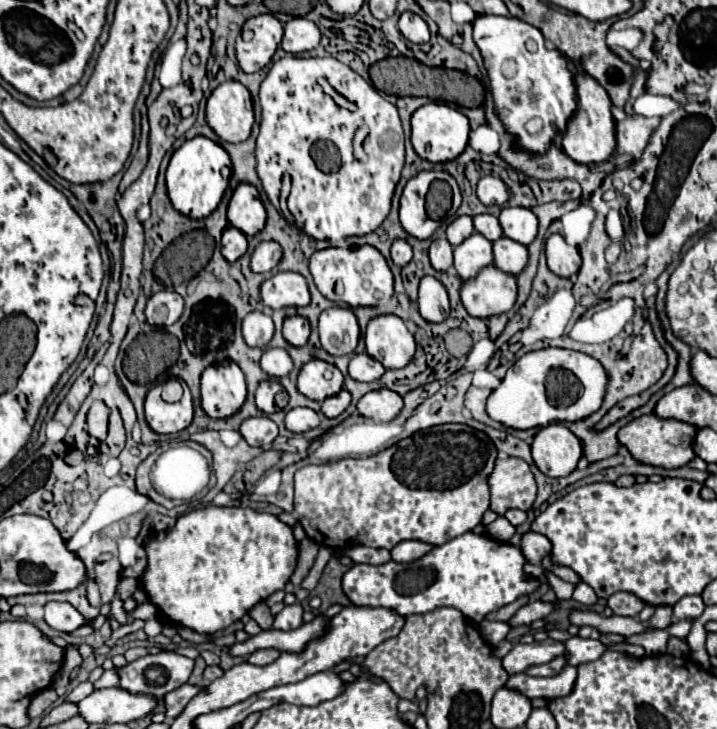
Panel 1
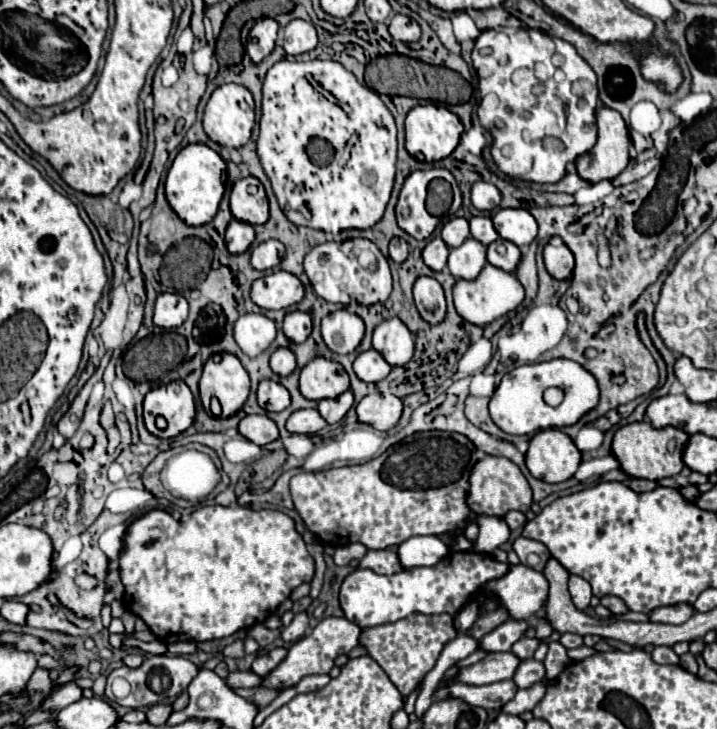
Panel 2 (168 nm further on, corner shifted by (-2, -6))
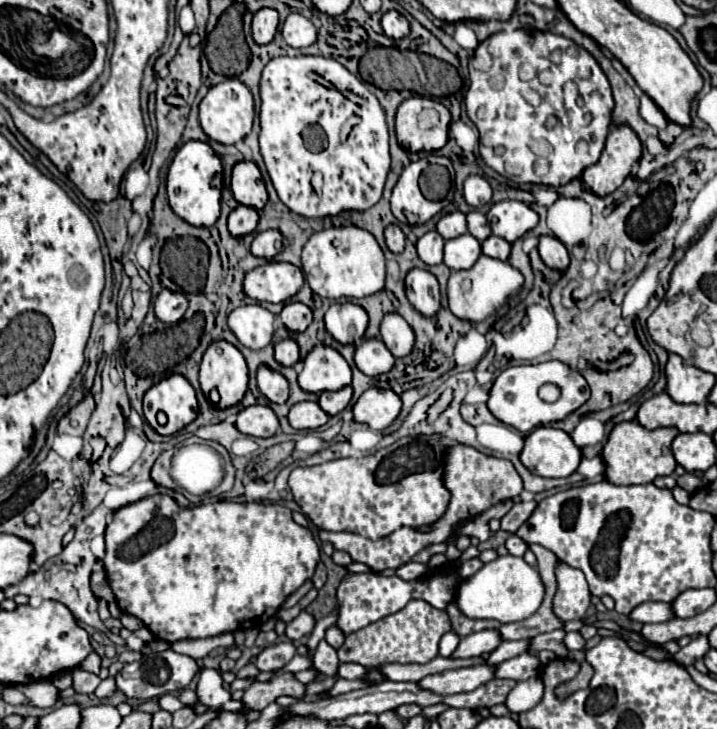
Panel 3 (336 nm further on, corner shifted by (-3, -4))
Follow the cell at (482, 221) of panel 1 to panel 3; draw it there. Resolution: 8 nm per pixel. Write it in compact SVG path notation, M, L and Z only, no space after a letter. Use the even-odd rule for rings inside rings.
M469 212L467 214L467 228L469 232L481 242L491 236L491 228L487 226L487 218L481 212Z

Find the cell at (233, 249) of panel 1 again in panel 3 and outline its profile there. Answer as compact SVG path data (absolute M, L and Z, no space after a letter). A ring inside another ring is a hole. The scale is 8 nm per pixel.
M237 206L229 214L229 232L233 236L245 236L245 234L255 230L257 222L259 222L259 214L257 214L255 208L251 208L251 206Z

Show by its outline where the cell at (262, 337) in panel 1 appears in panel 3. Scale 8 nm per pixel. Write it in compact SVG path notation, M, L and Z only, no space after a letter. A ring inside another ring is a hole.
M259 304L239 306L229 314L229 328L239 338L239 342L251 350L265 348L273 338L275 326L275 316Z

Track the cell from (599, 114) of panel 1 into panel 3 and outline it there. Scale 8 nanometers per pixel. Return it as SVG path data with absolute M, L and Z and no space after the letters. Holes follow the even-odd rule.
M613 126L599 162L583 172L583 184L597 196L615 192L641 158L643 144L629 126Z

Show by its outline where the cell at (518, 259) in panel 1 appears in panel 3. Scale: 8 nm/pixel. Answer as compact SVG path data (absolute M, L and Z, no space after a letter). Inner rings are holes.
M489 236L481 242L481 252L497 260L507 260L507 254L511 254L511 244L499 236Z

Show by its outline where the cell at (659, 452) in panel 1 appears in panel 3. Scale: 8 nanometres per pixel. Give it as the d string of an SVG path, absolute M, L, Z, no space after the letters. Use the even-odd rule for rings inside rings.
M635 420L617 424L601 450L601 458L605 462L605 480L611 484L647 484L657 476L673 474L677 462L671 454L671 442L677 434L679 430L675 428L647 430Z

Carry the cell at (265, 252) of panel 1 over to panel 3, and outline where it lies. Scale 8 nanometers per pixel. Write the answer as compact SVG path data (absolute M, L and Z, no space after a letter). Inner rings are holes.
M263 230L255 236L251 252L265 260L273 260L283 248L283 234L279 230Z

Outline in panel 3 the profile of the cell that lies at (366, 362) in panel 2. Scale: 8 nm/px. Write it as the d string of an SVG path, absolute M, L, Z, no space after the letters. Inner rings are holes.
M365 338L355 350L355 364L363 374L379 376L391 370L395 358L381 338Z

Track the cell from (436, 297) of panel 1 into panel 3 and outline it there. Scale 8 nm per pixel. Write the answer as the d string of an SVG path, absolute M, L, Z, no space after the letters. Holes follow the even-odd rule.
M413 268L405 276L405 292L409 302L423 316L437 314L439 310L439 284L437 278L421 268Z

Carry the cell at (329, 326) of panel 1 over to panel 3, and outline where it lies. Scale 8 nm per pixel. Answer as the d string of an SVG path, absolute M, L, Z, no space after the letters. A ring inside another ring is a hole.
M353 302L331 304L325 312L327 332L341 344L357 344L367 330L367 312Z

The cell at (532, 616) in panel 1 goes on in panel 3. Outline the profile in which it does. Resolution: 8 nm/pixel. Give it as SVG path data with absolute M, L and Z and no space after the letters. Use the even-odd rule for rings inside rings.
M483 630L483 632L475 632L469 634L465 638L461 638L457 650L451 654L451 658L471 658L471 656L483 656L489 654L491 650L495 650L499 646L501 638L497 630Z

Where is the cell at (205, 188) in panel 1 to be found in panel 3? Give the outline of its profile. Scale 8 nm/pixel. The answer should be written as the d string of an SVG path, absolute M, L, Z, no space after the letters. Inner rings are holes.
M191 140L191 142L183 144L177 150L177 154L169 166L169 174L167 174L167 196L169 196L169 204L171 204L173 212L193 226L211 228L221 214L221 206L219 206L221 190L211 188L211 178L221 170L223 170L221 160L207 142Z

